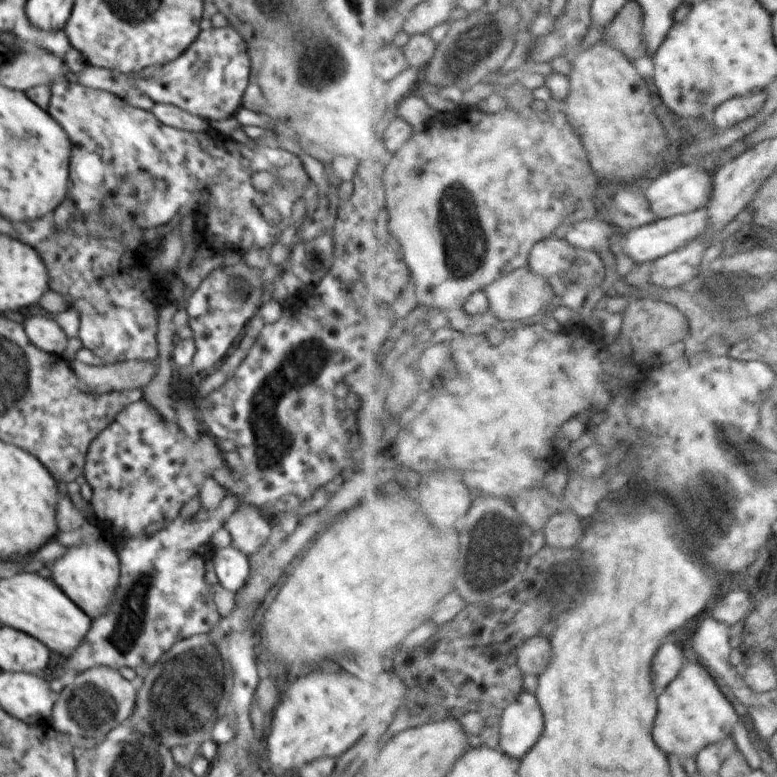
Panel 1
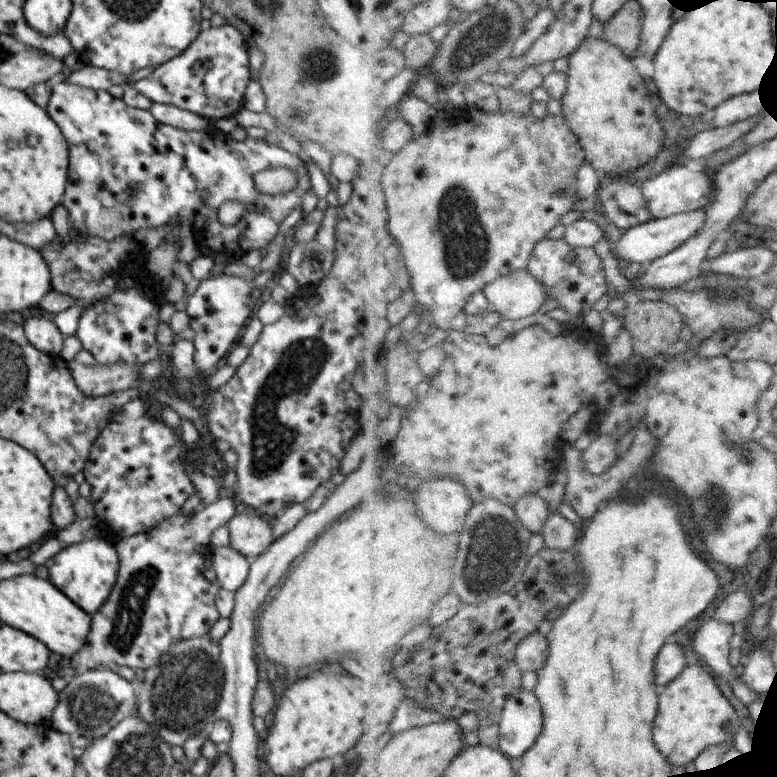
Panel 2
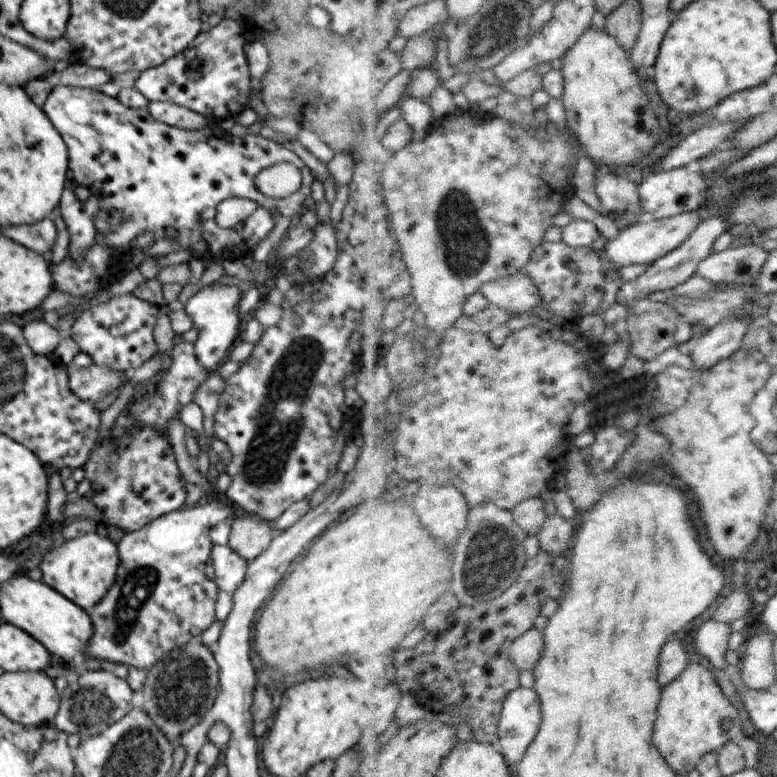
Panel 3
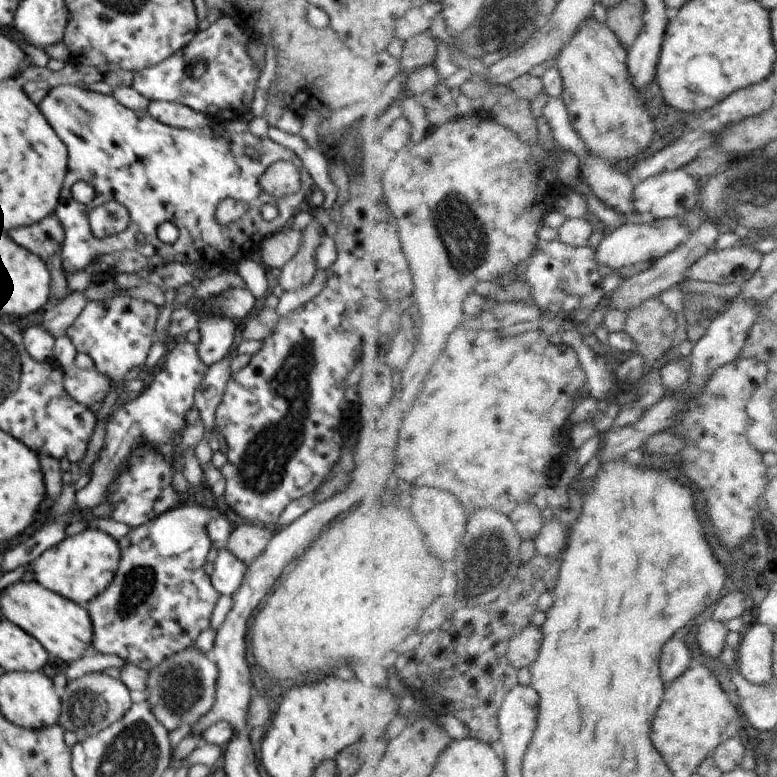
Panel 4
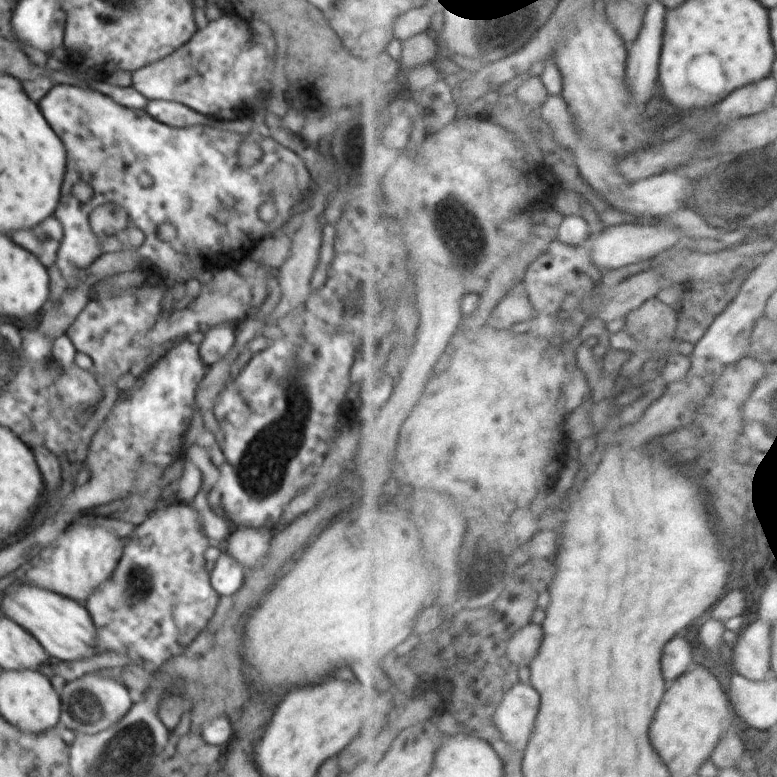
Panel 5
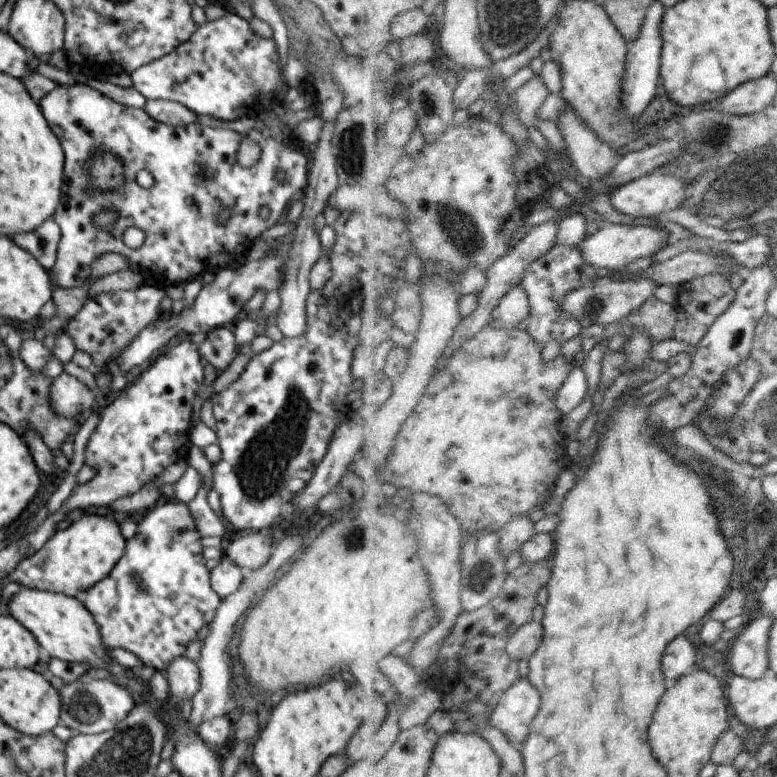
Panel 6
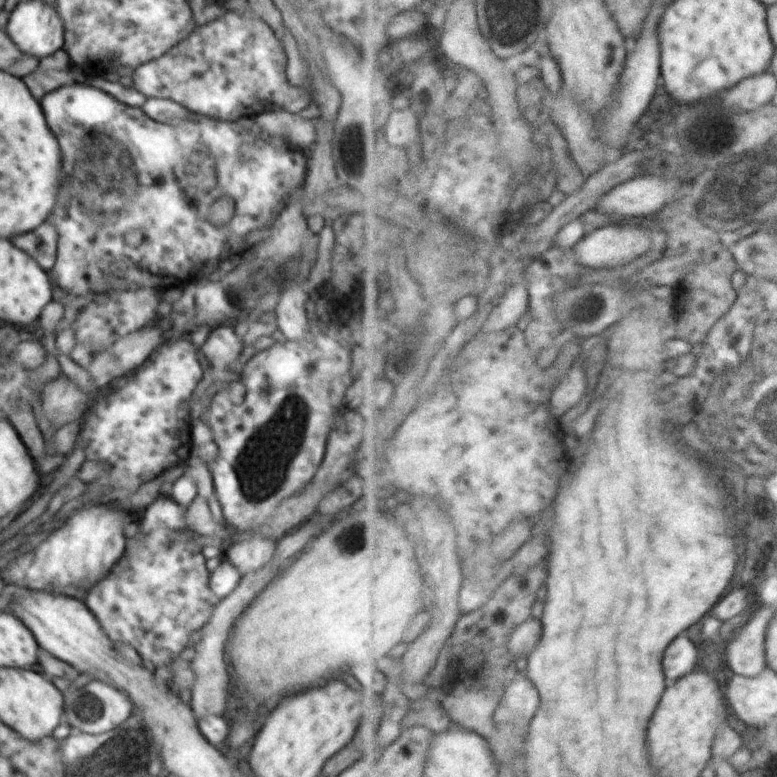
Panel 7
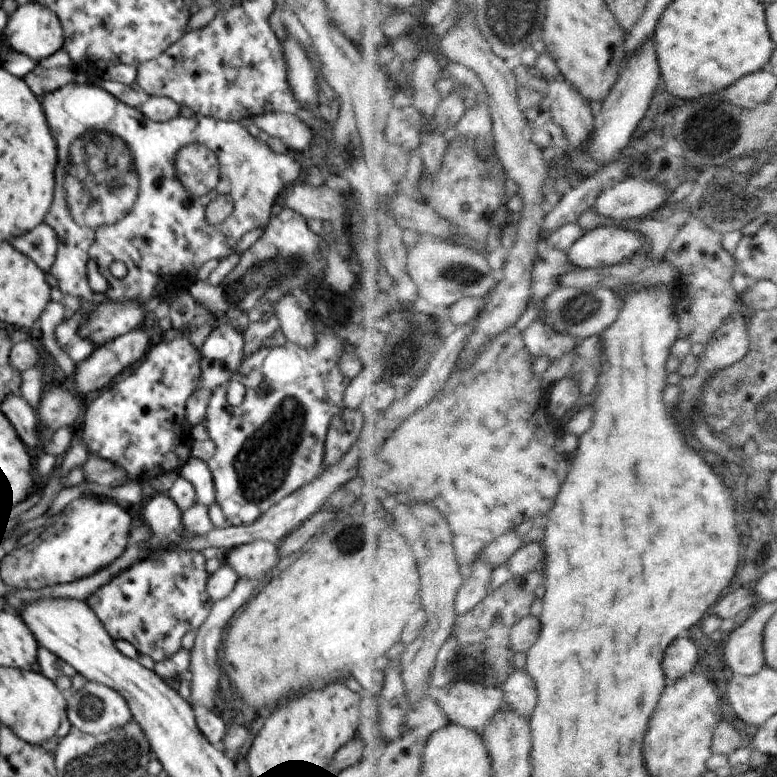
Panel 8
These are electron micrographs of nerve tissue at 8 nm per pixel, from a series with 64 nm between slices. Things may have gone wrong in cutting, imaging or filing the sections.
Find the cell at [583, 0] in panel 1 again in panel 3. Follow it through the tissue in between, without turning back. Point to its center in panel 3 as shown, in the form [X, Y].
[574, 18]

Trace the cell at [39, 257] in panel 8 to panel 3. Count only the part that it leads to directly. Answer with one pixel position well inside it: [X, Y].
[42, 236]

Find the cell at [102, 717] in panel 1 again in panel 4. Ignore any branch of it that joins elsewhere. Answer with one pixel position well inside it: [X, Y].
[91, 703]

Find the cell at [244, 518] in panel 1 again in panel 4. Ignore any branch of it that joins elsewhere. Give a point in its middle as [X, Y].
[248, 542]

